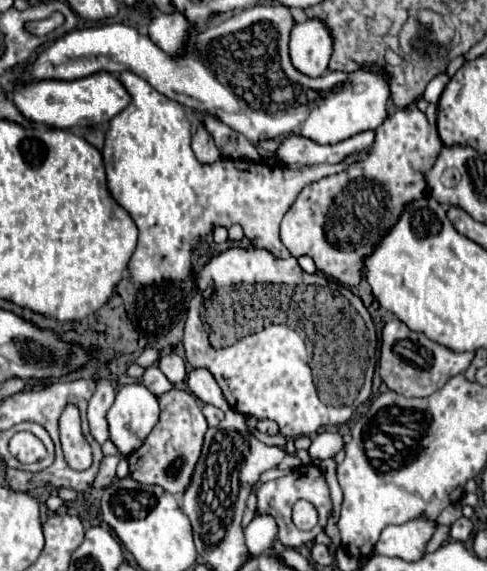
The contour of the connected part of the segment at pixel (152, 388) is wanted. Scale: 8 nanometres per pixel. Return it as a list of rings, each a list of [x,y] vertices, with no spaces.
[[[153,364],[153,366],[149,366],[149,368],[145,368],[145,374],[141,376],[141,380],[139,380],[149,392],[153,392],[155,396],[159,396],[159,394],[165,394],[165,392],[169,392],[171,388],[173,388],[173,384],[165,378],[165,374],[157,368],[157,364]]]

